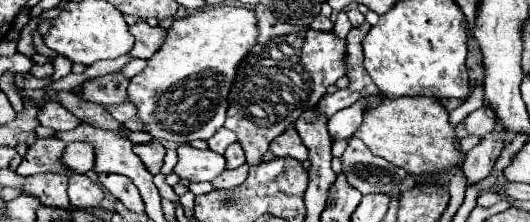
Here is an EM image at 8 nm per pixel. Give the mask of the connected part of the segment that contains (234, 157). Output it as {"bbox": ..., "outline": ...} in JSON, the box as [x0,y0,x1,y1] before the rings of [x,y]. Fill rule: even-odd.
{"bbox":[224,142,244,170],"outline":[[[234,142],[232,146],[228,146],[228,148],[226,148],[224,158],[226,158],[226,168],[228,168],[228,170],[234,170],[234,168],[238,168],[238,166],[242,166],[242,164],[244,164],[242,148],[240,148],[236,142]]]}

